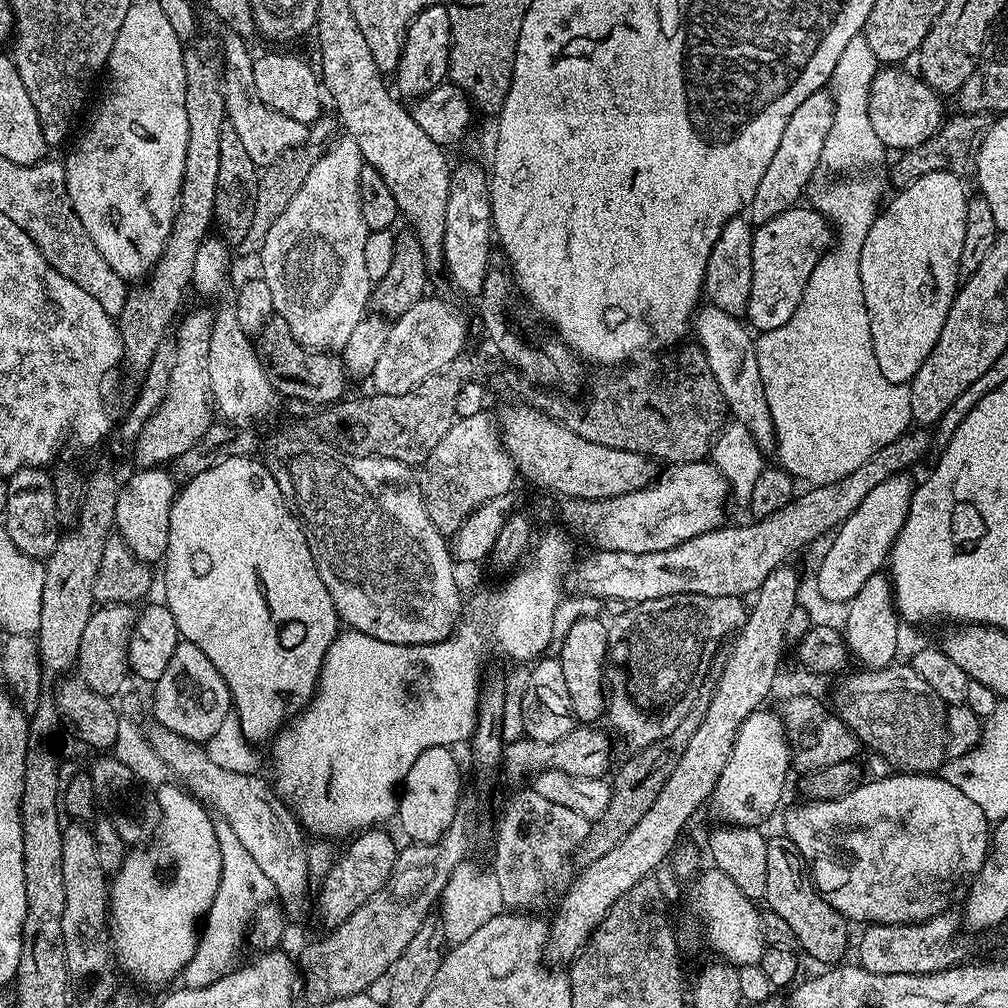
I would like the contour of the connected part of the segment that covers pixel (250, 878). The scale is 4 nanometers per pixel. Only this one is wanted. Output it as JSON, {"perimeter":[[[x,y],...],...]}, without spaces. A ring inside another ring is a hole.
{"perimeter":[[[225,822],[216,824],[216,841],[222,854],[222,878],[218,882],[218,894],[214,894],[214,902],[202,921],[194,958],[190,958],[183,970],[182,984],[185,988],[205,988],[229,971],[240,943],[243,940],[245,943],[246,933],[256,912],[274,896],[270,878],[262,874],[261,867],[246,852],[246,847],[242,846],[237,835]]]}

